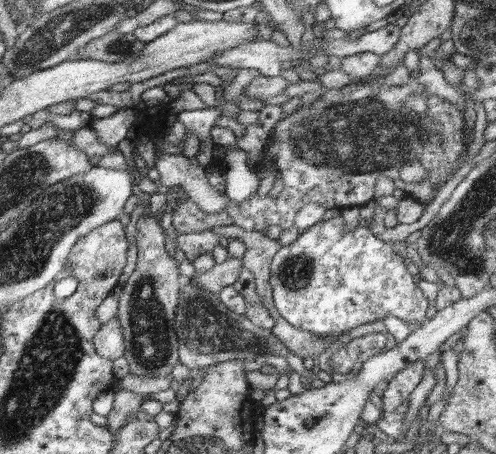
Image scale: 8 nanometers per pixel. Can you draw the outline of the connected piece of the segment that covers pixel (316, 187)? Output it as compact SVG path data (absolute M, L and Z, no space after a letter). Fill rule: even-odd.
M417 68L410 75L408 82L400 86L345 85L327 89L310 106L301 104L290 116L275 123L261 151L261 158L255 167L251 167L259 179L262 171L272 171L277 179L282 177L284 188L279 196L258 196L255 191L250 199L242 203L229 199L229 204L220 213L208 215L197 203L188 200L174 212L172 227L178 234L200 233L221 225L237 225L246 231L262 233L269 225L279 225L286 230L295 225L295 218L306 204L320 204L327 209L367 204L374 197L375 183L381 175L391 179L413 200L422 202L430 195L435 197L435 187L449 180L467 147L464 139L466 122L458 104L437 95L427 95L425 114L402 116L403 101L411 93L425 91L418 83ZM413 159L425 167L428 178L420 182L404 182L399 169Z

